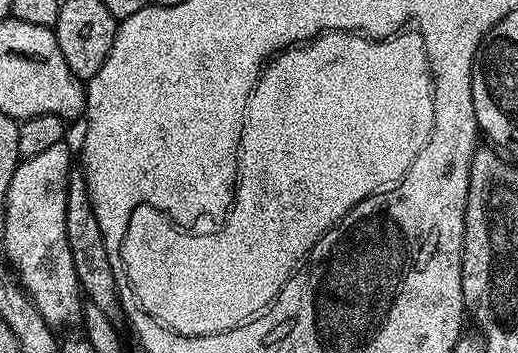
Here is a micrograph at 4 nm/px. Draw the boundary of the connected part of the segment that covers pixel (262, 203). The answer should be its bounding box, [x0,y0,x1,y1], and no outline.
[120,29,434,335]

